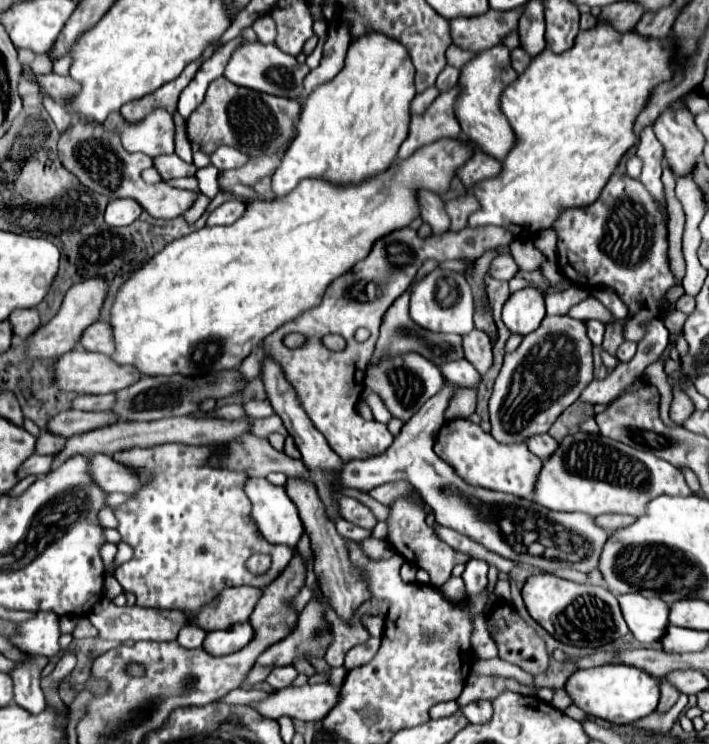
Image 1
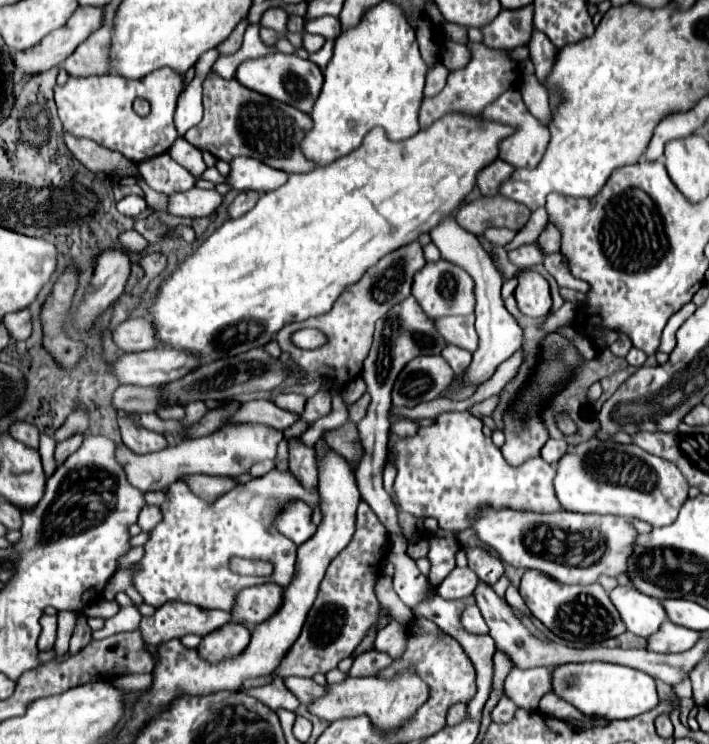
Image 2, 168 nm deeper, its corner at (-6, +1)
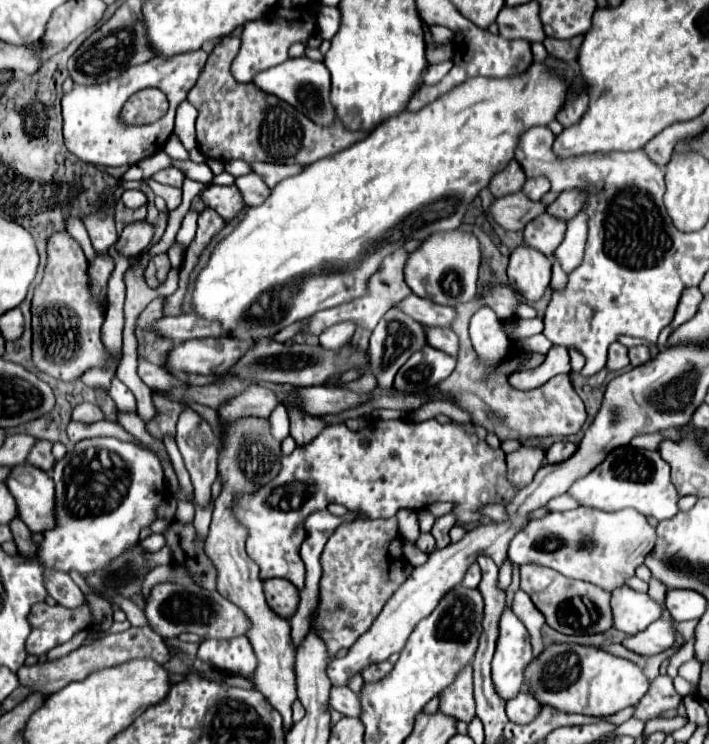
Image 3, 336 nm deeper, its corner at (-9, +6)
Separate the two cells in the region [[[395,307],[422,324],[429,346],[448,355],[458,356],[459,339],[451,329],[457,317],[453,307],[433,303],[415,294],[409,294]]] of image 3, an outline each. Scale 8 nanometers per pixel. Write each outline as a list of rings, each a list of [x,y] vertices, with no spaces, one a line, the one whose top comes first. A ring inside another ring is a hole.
[[[409,294],[402,302],[395,305],[405,315],[411,316],[414,321],[427,327],[442,327],[451,329],[454,318],[457,317],[455,309],[446,305],[433,303],[415,294]]]
[[[423,326],[429,346],[440,349],[448,355],[458,356],[459,339],[452,329]]]

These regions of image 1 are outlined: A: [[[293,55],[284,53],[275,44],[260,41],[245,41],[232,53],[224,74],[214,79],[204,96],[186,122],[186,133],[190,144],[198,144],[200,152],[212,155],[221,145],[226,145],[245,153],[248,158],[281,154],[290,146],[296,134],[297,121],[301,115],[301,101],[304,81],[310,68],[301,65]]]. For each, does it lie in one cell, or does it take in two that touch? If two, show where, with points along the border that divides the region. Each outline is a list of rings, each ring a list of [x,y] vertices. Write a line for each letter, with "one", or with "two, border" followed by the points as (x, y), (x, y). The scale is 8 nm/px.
A: two, border (223, 76), (240, 86), (300, 101)

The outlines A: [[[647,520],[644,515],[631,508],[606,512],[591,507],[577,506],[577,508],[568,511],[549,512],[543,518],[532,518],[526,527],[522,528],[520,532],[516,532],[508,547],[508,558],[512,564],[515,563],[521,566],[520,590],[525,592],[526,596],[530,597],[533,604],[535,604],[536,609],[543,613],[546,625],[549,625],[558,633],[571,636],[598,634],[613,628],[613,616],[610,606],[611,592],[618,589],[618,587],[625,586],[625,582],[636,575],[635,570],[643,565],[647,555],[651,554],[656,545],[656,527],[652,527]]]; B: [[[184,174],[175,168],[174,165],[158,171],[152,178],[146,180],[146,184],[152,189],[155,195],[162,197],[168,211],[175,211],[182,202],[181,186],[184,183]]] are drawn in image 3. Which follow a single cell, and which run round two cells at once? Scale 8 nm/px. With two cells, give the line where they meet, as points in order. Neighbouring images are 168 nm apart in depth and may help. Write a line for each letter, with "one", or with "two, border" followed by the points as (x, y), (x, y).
A: two, border (521, 566), (525, 563), (549, 566), (564, 576), (588, 581), (610, 592)
B: two, border (151, 179), (166, 184), (180, 188)

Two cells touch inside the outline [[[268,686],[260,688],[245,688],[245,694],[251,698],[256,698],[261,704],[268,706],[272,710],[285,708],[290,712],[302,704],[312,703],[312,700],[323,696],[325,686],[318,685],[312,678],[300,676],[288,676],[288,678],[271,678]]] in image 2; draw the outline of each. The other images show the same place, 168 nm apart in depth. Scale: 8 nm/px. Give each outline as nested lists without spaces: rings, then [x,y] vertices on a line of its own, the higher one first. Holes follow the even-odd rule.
[[[288,676],[288,678],[284,678],[284,684],[292,691],[293,696],[296,696],[302,706],[312,703],[312,700],[325,693],[325,686],[318,685],[312,678]]]
[[[271,678],[268,686],[260,686],[260,688],[245,688],[245,694],[251,698],[256,698],[261,704],[268,706],[272,710],[278,710],[279,708],[285,708],[290,712],[296,712],[296,709],[300,706],[300,702],[293,696],[292,691],[286,688],[284,679]]]

